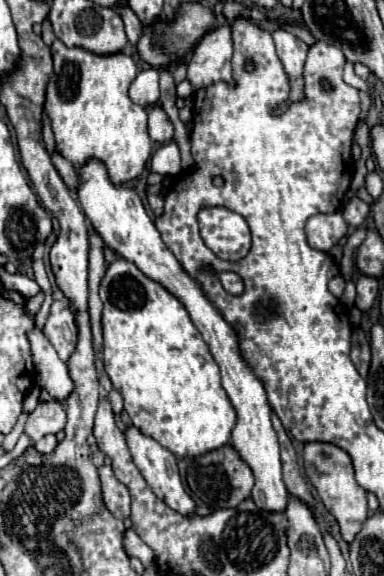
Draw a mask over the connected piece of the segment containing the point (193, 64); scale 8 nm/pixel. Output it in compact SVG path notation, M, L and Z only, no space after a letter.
M220 25L196 45L192 59L188 61L188 81L192 87L204 89L216 81L230 81L232 69L232 37L230 25Z

